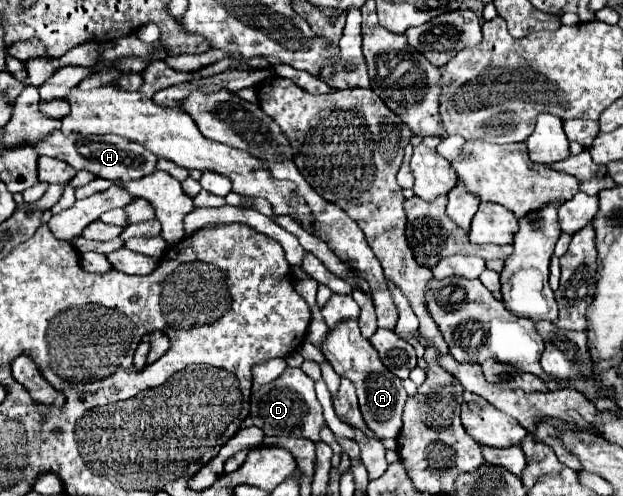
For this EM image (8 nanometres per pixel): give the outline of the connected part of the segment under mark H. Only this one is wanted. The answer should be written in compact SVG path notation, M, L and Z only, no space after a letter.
M61 132L51 134L43 142L35 144L33 150L37 154L53 156L59 158L67 164L71 164L75 170L87 170L95 174L97 178L105 180L119 180L119 182L129 182L129 180L139 180L143 176L153 174L157 168L157 156L149 152L145 146L139 146L137 142L131 142L127 138L115 136L115 134L105 134L105 136L83 136L83 134L69 134L67 138Z

